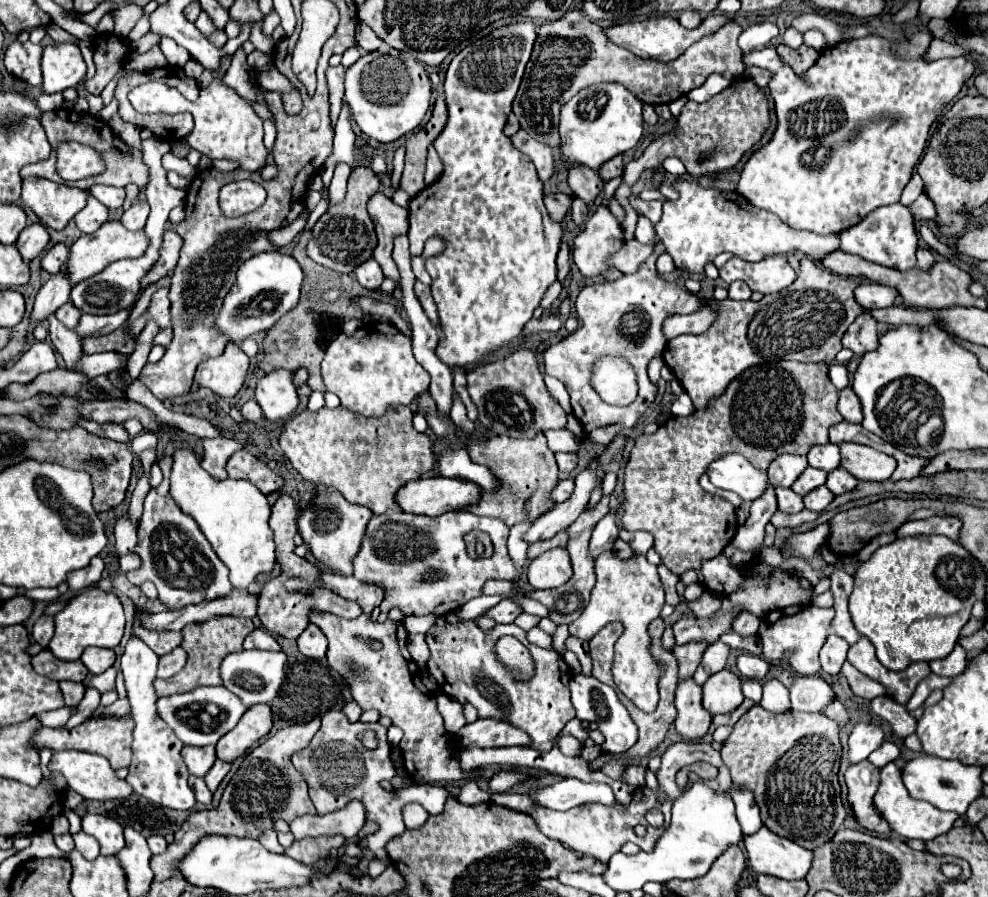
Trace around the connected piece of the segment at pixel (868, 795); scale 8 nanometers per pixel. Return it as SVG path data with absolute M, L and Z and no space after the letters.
M862 760L858 764L852 764L846 770L846 786L848 786L848 802L852 806L852 812L858 820L858 824L864 830L876 832L876 834L890 834L888 822L876 812L872 804L872 796L878 790L880 770L874 768L868 760Z

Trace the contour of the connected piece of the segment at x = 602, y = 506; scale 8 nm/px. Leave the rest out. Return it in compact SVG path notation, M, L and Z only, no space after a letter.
M604 496L600 500L600 504L594 508L594 510L584 510L578 520L568 528L568 534L570 534L570 540L568 540L568 554L570 554L570 562L572 562L572 578L562 584L560 588L552 588L552 590L532 590L532 592L526 592L524 588L518 588L518 594L520 596L526 596L526 598L532 598L532 600L538 600L542 602L546 608L548 608L548 618L556 624L564 624L564 622L572 622L574 618L580 616L580 610L584 610L584 606L588 604L588 598L590 598L590 592L594 588L594 560L590 558L588 554L588 542L590 542L590 534L594 530L594 526L598 524L598 520L608 512L608 496Z

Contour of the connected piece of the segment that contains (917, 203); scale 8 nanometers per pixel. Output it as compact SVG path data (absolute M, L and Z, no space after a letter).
M920 194L920 198L916 198L910 204L910 212L912 212L914 220L932 220L932 218L936 218L934 204L926 194Z

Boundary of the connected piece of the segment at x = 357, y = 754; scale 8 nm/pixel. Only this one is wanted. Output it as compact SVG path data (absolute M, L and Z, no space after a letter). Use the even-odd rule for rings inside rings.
M330 710L324 714L322 718L322 728L318 730L318 734L312 738L312 742L296 752L292 756L292 762L296 766L296 770L304 776L304 780L308 782L310 788L310 798L316 806L316 812L328 814L332 810L340 810L344 806L348 806L348 802L358 800L364 802L366 810L368 810L368 818L366 822L376 822L378 830L374 834L366 836L368 848L372 850L372 854L384 862L386 866L390 866L390 858L384 852L384 846L390 838L398 836L404 832L404 822L402 822L402 810L406 804L420 804L426 810L430 810L430 814L440 814L444 808L444 802L448 798L448 790L442 786L434 786L434 784L418 784L406 790L396 790L396 792L388 792L380 786L382 780L394 778L394 766L390 760L390 744L386 738L386 728L376 724L362 724L362 722L350 722L346 718L344 712L340 710ZM364 730L374 730L376 738L378 738L378 746L376 750L364 750L364 746L360 746L358 734Z

